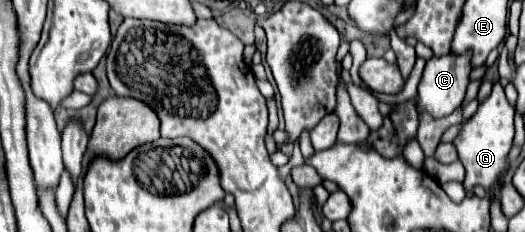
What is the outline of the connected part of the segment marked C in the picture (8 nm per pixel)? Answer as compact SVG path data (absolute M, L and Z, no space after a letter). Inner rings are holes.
M469 52L463 56L433 56L431 60L427 60L421 82L419 82L419 92L417 92L417 112L427 112L433 118L443 118L449 116L451 112L455 112L463 98L465 98L465 90L469 84L469 72L471 72L471 64L469 64Z

